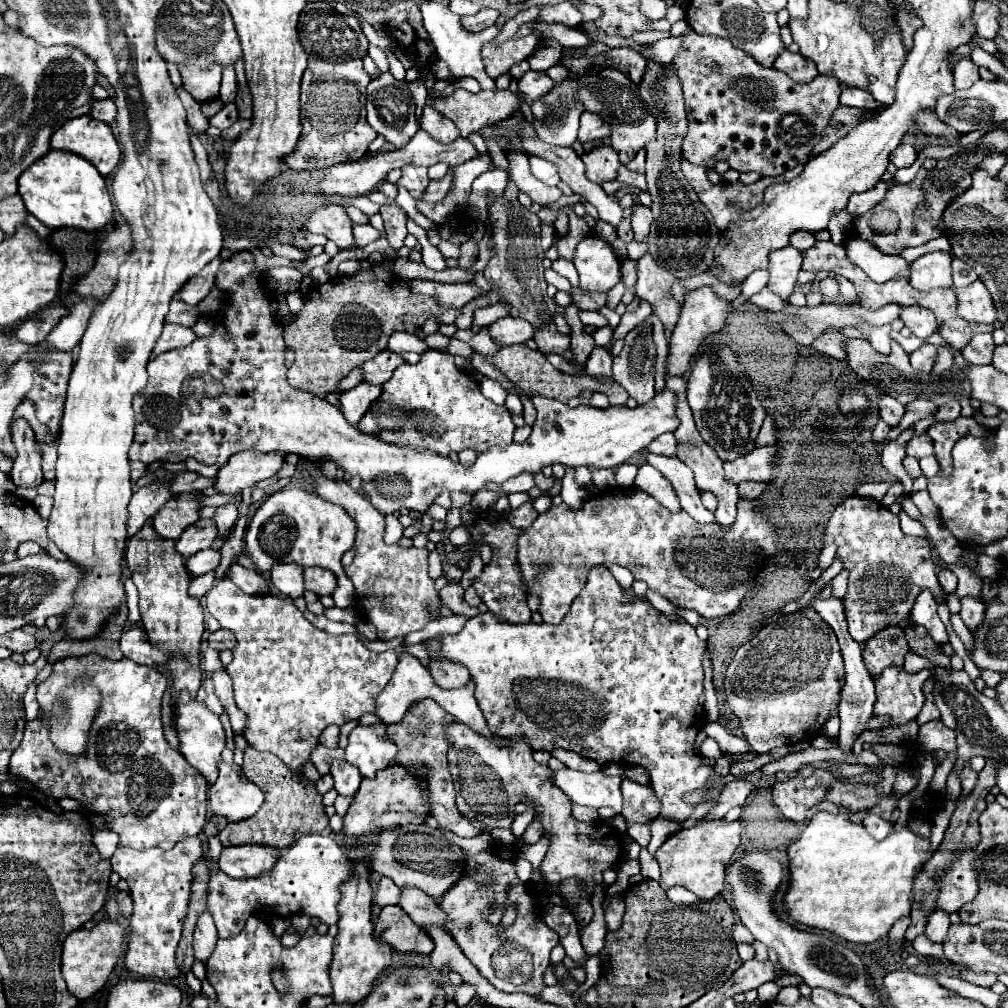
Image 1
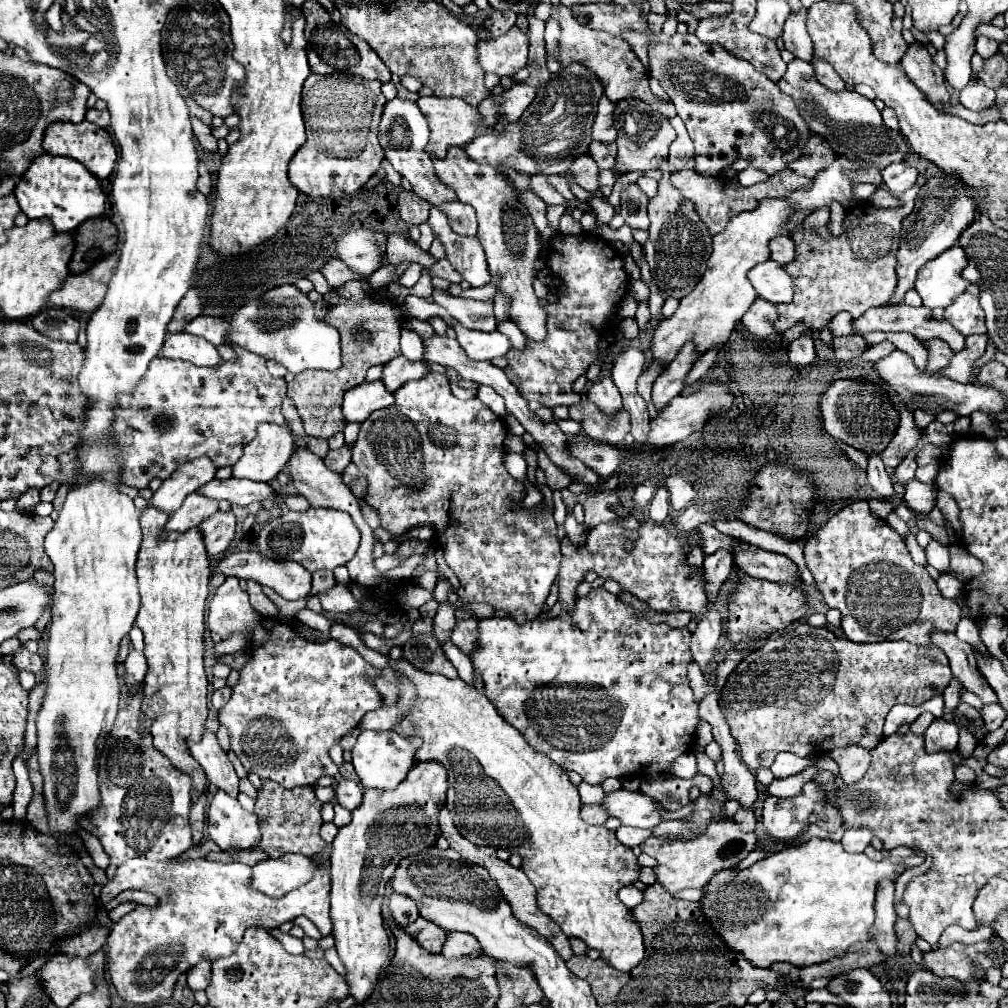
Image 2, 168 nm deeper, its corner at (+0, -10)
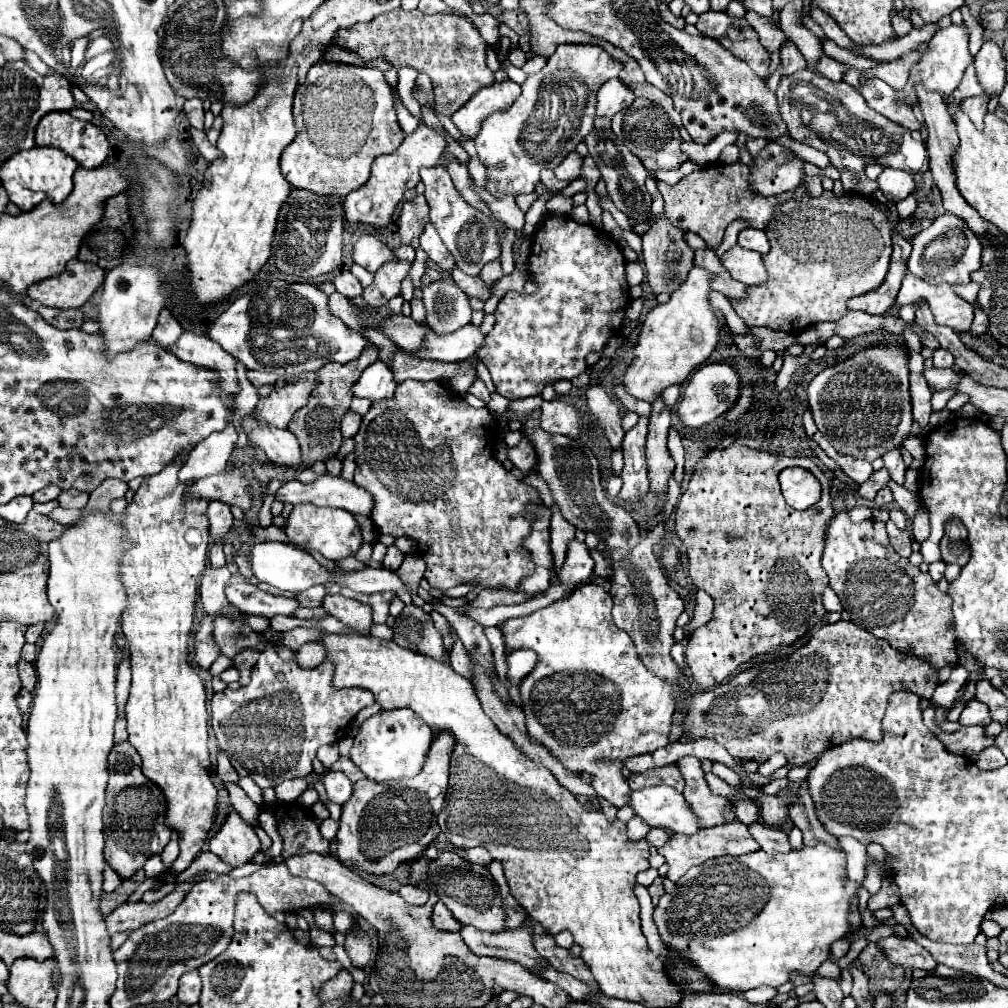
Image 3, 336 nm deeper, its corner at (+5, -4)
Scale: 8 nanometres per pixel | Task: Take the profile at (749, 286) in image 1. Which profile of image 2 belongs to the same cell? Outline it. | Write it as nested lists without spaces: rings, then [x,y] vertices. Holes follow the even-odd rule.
[[[720,347],[709,350],[694,364],[685,379],[685,387],[700,380],[708,372],[720,350]]]

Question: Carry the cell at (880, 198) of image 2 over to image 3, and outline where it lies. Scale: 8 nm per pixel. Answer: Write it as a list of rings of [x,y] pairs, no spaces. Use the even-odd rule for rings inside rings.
[[[803,68],[781,78],[777,100],[779,112],[789,128],[789,136],[823,150],[831,158],[831,164],[839,170],[845,192],[873,196],[879,190],[879,186],[865,176],[865,166],[873,162],[907,172],[925,172],[929,168],[927,144],[921,138],[921,132],[911,132],[881,116],[867,106],[865,98],[853,86],[845,82],[831,82],[817,72]],[[839,126],[841,134],[833,134]]]

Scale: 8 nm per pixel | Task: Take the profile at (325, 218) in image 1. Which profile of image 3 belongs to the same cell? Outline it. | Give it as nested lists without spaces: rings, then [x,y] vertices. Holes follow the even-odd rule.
[[[361,234],[357,244],[353,246],[353,260],[367,268],[371,274],[377,272],[381,264],[393,258],[393,250],[389,250],[379,238],[371,234]]]

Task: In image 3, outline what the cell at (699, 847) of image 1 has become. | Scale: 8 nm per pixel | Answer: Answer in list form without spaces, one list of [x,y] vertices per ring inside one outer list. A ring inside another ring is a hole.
[[[731,822],[725,826],[713,826],[713,828],[703,828],[697,834],[685,836],[685,834],[673,834],[669,838],[669,842],[665,846],[661,846],[657,852],[665,856],[667,864],[669,864],[669,872],[667,878],[671,882],[677,882],[691,866],[703,864],[711,858],[719,858],[719,856],[743,856],[749,852],[759,850],[759,844],[753,840],[753,836],[749,834],[747,826],[741,822]]]

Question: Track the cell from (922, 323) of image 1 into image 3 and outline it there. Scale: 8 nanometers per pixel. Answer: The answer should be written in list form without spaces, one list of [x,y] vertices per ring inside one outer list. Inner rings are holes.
[[[945,348],[933,350],[933,366],[937,366],[937,368],[951,368],[953,366],[951,352],[945,350]]]

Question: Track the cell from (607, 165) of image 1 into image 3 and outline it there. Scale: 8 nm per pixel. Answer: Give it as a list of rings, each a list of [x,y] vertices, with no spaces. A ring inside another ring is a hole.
[[[571,152],[557,168],[555,168],[555,176],[559,180],[565,180],[565,182],[571,182],[575,178],[581,178],[583,176],[583,158],[577,154],[577,152]]]

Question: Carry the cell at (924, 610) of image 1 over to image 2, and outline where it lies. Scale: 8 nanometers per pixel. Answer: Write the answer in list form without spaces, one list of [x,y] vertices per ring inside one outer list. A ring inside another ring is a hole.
[[[942,632],[942,634],[932,634],[934,644],[944,650],[944,654],[950,660],[950,668],[952,674],[960,680],[960,684],[974,692],[982,704],[990,704],[996,702],[996,694],[990,688],[990,684],[982,678],[982,674],[978,674],[978,658],[974,658],[974,648],[962,640],[956,638],[956,634],[950,632]]]

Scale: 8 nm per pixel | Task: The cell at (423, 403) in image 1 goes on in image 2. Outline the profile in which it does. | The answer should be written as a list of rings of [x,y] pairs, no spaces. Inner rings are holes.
[[[430,372],[426,378],[422,380],[414,380],[414,382],[406,382],[402,388],[398,388],[394,392],[394,398],[396,402],[384,410],[376,410],[374,414],[370,414],[368,420],[362,422],[360,426],[360,434],[358,434],[358,440],[354,442],[354,448],[352,448],[352,462],[356,464],[356,468],[364,474],[364,478],[368,480],[368,492],[364,496],[366,504],[370,504],[376,512],[378,512],[378,518],[380,518],[380,526],[384,530],[388,530],[392,536],[404,536],[410,528],[414,526],[422,526],[422,524],[428,524],[434,528],[434,534],[438,538],[434,538],[438,546],[442,546],[444,550],[444,560],[446,564],[454,570],[454,574],[458,576],[460,580],[460,588],[456,590],[460,602],[464,606],[468,604],[474,604],[474,602],[486,602],[490,606],[494,606],[496,610],[506,610],[512,614],[512,618],[516,622],[528,622],[528,620],[536,620],[538,614],[542,612],[542,606],[550,594],[550,586],[554,582],[554,578],[558,576],[558,566],[560,566],[560,542],[556,538],[556,522],[552,518],[552,512],[554,512],[554,506],[546,506],[544,502],[536,508],[522,508],[522,506],[516,506],[516,504],[522,504],[524,496],[526,496],[526,486],[524,482],[512,478],[506,468],[504,468],[504,438],[506,438],[506,426],[502,422],[502,418],[498,418],[496,414],[492,414],[492,410],[482,404],[478,398],[472,398],[472,400],[458,400],[452,390],[450,390],[450,384],[448,384],[448,378],[438,374],[438,372]]]

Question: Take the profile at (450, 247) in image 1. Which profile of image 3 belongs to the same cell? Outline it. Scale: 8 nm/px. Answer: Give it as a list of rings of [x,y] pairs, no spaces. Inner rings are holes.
[[[393,258],[387,264],[383,264],[377,272],[375,272],[375,280],[371,286],[363,288],[363,298],[371,304],[371,308],[379,308],[383,306],[389,298],[397,296],[401,290],[401,280],[405,278],[405,274],[409,272],[411,262],[409,260],[401,260],[401,258]]]

